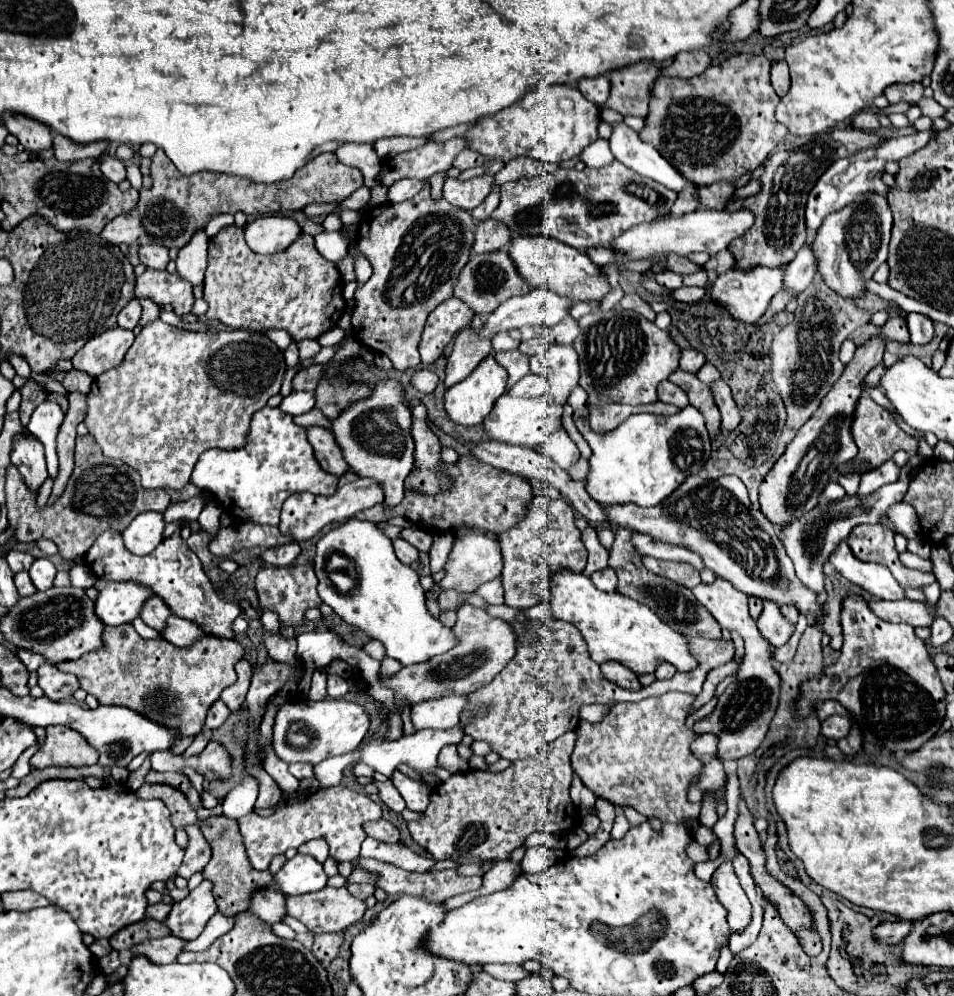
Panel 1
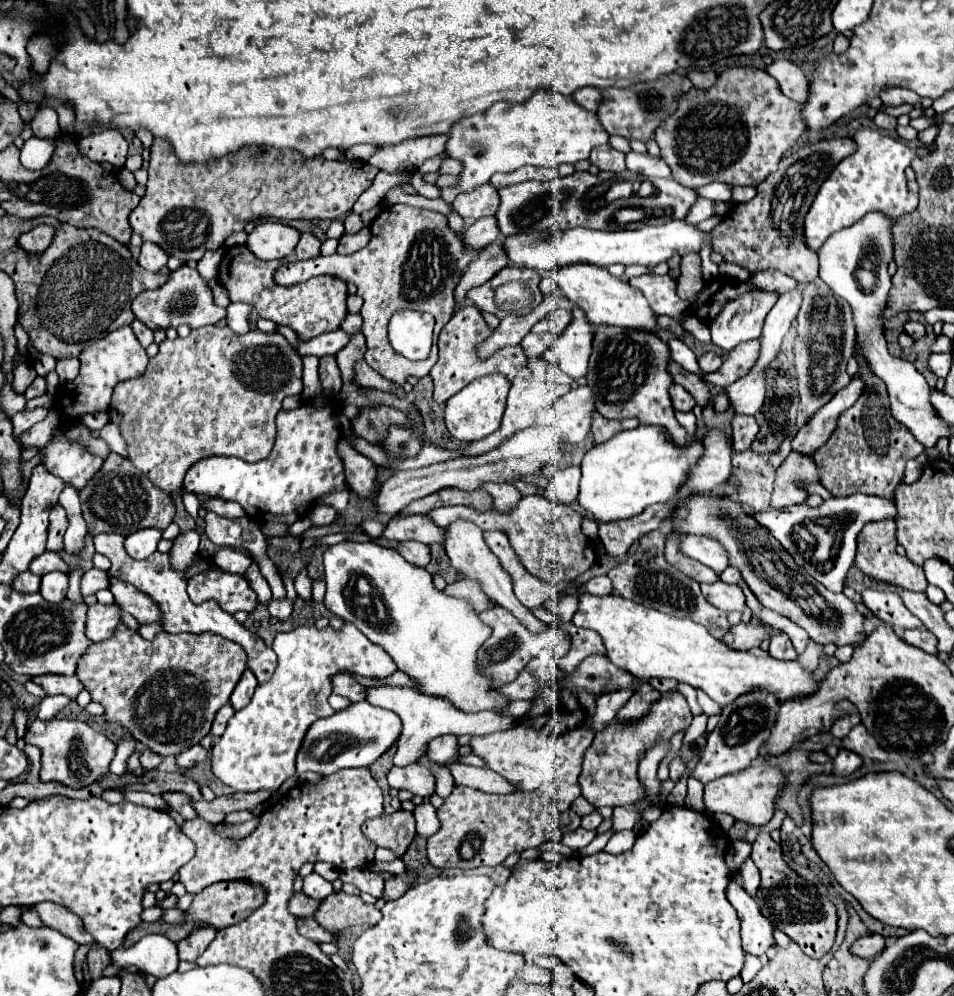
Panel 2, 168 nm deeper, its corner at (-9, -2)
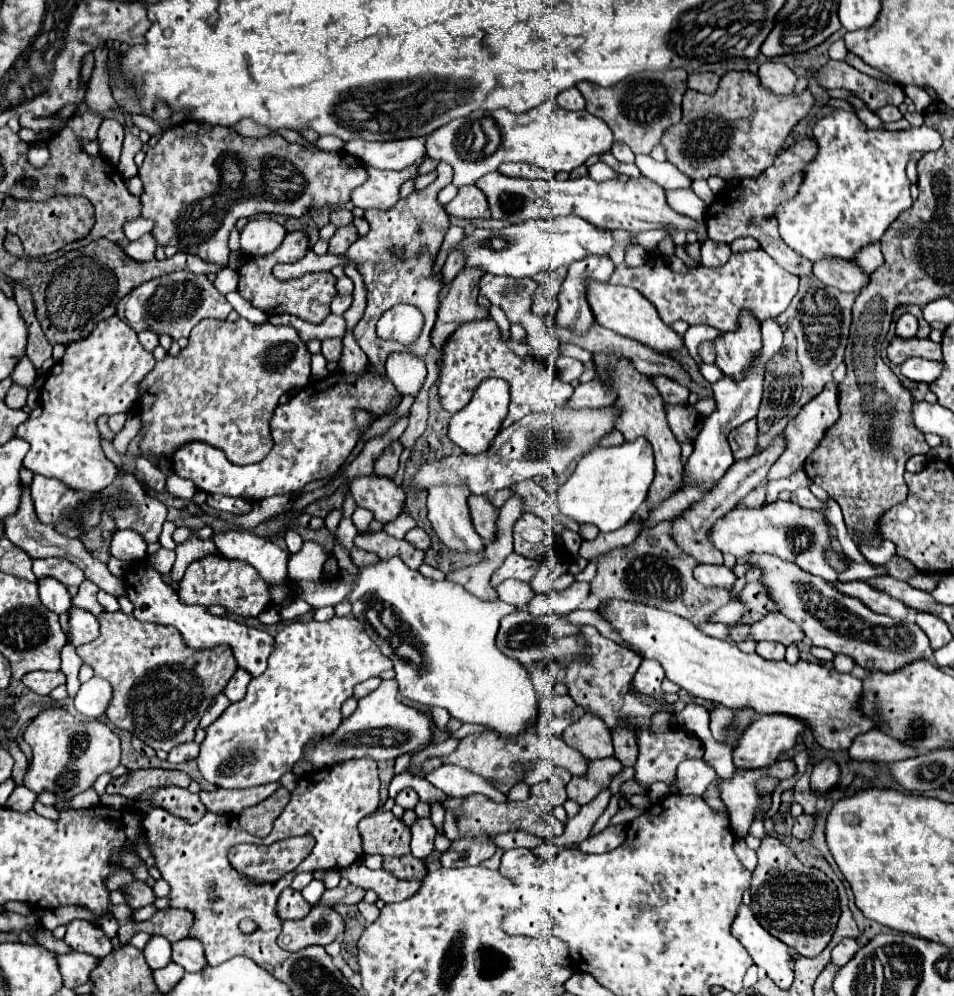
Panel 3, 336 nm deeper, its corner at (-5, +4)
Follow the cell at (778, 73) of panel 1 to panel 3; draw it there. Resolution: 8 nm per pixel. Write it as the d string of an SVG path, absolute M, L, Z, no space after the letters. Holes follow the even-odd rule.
M775 61L761 63L757 77L759 77L761 85L765 89L771 89L771 93L775 93L775 95L793 93L793 87L797 83L795 73L789 67L785 67L783 63L775 63Z

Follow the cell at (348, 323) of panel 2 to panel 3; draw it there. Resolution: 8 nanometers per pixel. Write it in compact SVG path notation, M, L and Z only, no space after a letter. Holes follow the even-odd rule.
M335 295L335 299L333 299L333 303L331 303L331 313L335 313L335 315L343 315L347 309L349 309L349 305L351 305L351 295Z

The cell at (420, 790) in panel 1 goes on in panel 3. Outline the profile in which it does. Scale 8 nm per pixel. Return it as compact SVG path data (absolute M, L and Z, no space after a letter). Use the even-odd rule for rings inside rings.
M417 819L411 827L411 833L413 833L413 839L411 839L411 853L417 857L417 859L423 859L427 857L431 851L433 851L433 841L435 841L435 827L431 823L431 819Z

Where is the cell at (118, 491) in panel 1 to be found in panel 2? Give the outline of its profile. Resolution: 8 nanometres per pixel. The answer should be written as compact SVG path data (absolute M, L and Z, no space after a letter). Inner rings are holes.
M115 451L105 457L99 473L95 473L81 491L81 509L89 535L93 537L99 533L131 535L145 527L165 529L175 517L175 503L171 495L155 487L139 469L135 469L135 465L131 465L129 459L123 459Z

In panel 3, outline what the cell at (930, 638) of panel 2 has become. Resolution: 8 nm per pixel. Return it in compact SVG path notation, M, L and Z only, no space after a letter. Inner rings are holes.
M751 555L749 565L763 571L761 579L779 611L795 621L813 645L827 647L835 655L847 655L867 671L895 671L895 667L905 667L907 663L933 657L927 635L923 635L915 623L895 621L891 617L873 613L861 601L841 595L821 577L815 577L795 563L783 561L775 555Z

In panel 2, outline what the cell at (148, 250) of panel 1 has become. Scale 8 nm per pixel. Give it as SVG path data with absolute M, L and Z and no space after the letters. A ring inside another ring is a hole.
M143 243L141 247L141 255L139 255L139 265L147 271L161 271L169 261L169 255L159 247L159 245L153 245L153 243Z

